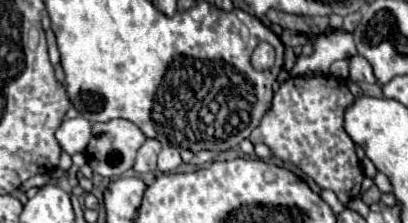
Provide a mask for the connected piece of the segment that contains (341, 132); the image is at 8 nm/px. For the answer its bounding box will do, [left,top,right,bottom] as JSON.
[251,74,365,206]

